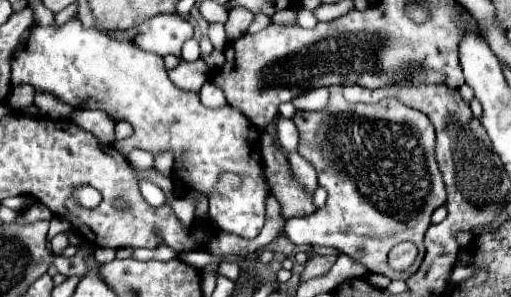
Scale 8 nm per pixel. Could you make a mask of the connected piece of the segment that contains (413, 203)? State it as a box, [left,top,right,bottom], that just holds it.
[285,86,445,280]

